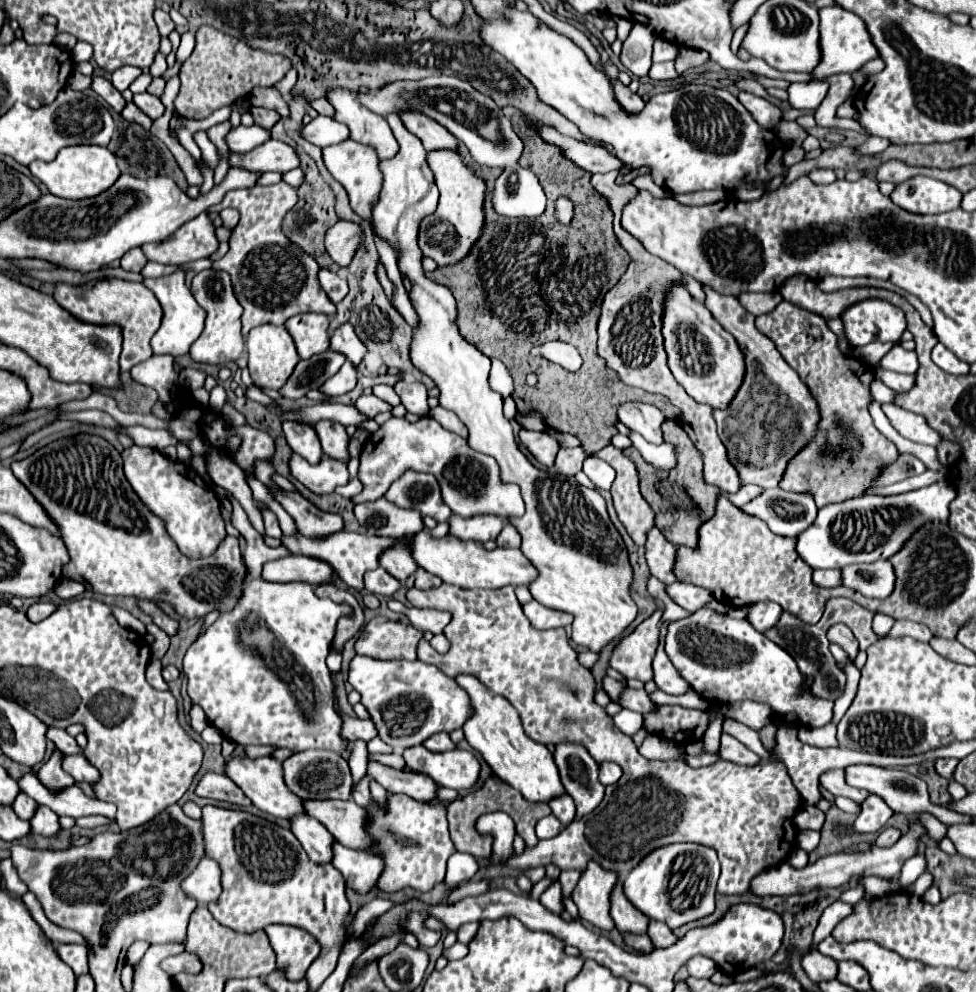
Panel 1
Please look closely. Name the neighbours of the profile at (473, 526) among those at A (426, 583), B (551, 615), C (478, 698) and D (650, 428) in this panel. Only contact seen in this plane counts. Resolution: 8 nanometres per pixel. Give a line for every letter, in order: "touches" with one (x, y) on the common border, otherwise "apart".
A: apart
B: apart
C: apart
D: apart

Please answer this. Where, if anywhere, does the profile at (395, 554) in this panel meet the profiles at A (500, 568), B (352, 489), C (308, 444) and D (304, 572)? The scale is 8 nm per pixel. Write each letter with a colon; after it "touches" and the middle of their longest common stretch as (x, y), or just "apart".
A: touches (412, 551)
B: apart
C: apart
D: apart

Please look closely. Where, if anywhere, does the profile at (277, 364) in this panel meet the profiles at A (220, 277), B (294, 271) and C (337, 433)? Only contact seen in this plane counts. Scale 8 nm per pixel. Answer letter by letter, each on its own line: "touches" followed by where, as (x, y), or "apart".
A: touches (244, 346)
B: touches (262, 324)
C: apart

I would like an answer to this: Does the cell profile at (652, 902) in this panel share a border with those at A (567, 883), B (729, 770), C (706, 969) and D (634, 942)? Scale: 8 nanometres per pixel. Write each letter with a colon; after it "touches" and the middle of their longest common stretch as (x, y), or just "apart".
A: apart
B: touches (683, 842)
C: apart
D: apart

